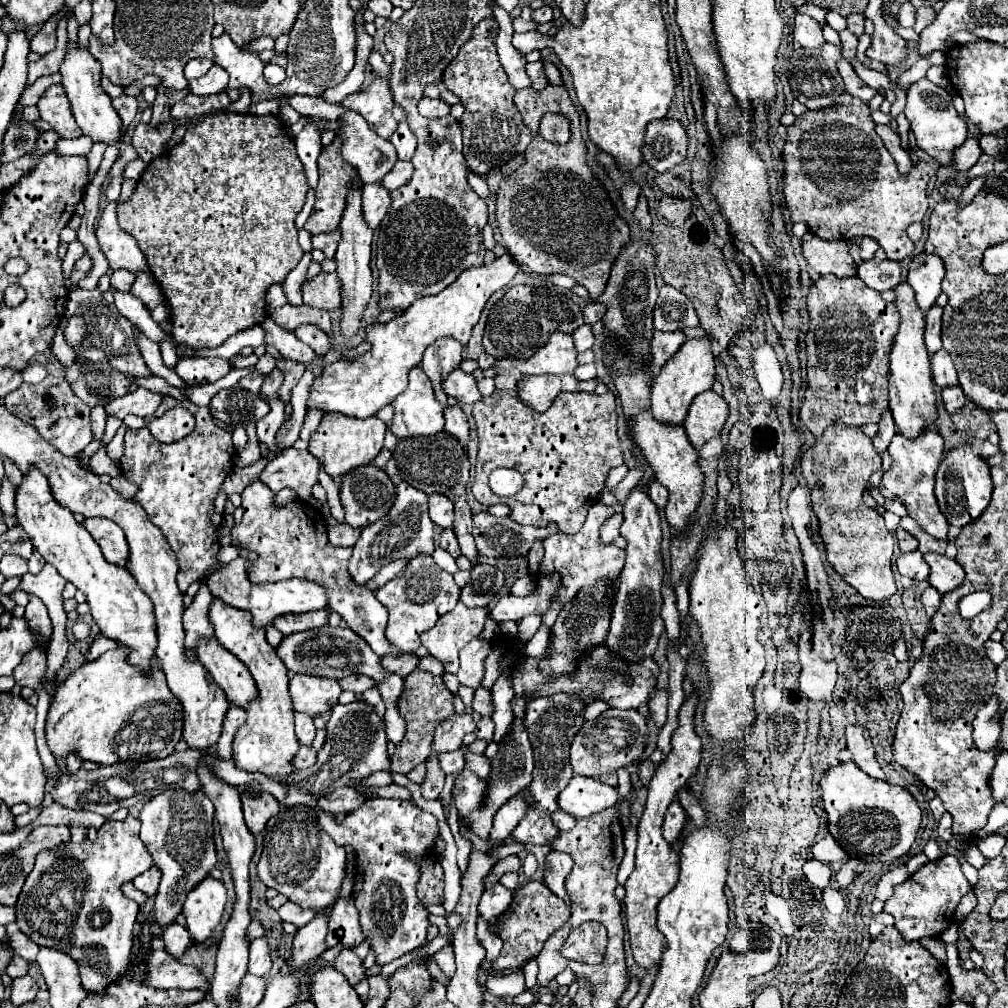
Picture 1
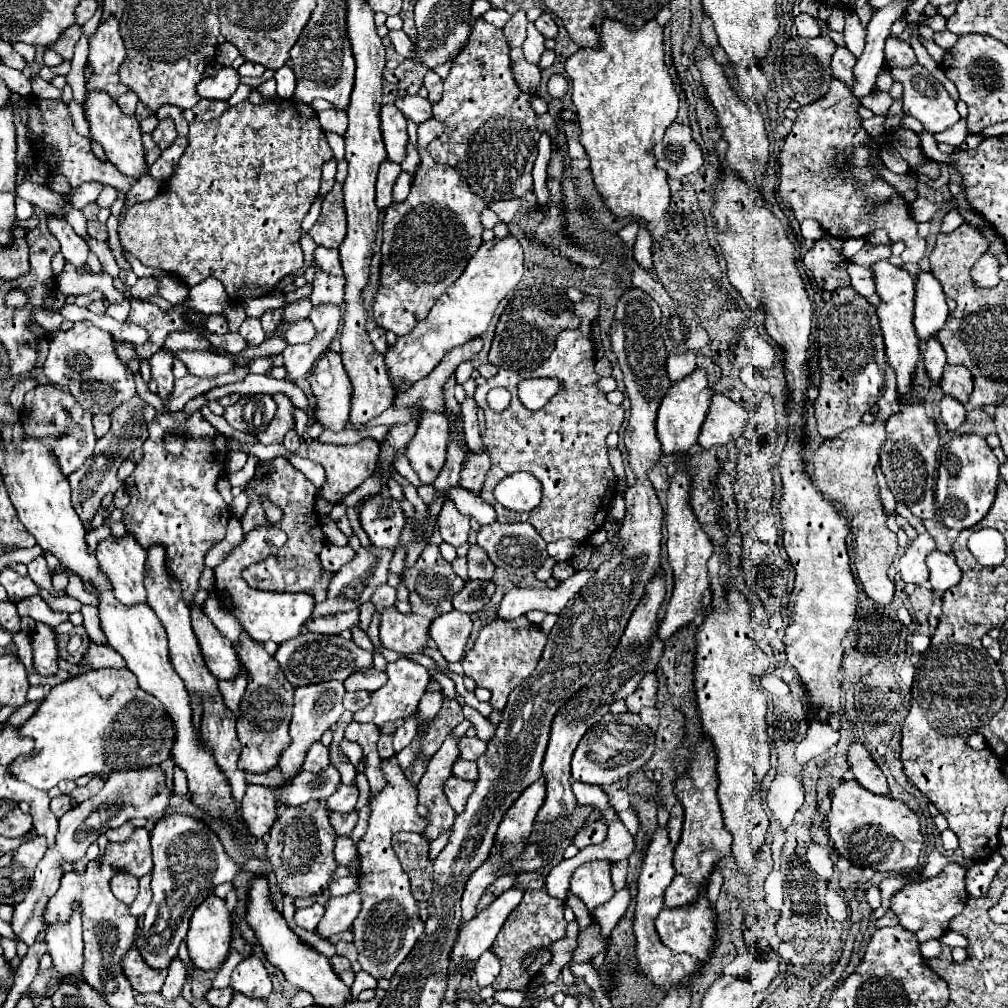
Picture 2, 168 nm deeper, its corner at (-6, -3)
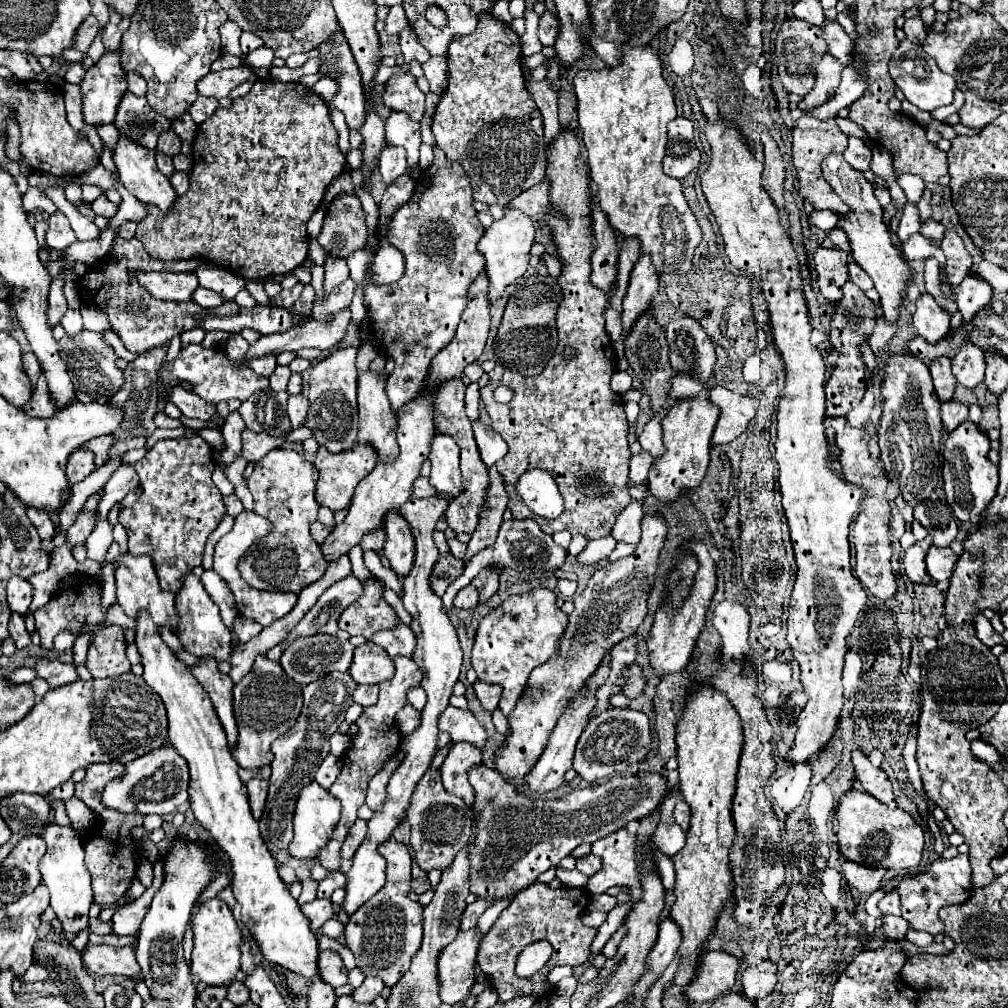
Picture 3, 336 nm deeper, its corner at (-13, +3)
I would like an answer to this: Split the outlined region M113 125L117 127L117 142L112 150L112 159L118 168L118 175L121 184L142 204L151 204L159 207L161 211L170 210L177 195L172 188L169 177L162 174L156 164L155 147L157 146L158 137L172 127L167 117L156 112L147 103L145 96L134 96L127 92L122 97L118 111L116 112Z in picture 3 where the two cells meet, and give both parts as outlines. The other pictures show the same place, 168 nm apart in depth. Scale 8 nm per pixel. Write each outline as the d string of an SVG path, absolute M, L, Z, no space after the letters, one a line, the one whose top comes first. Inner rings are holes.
M129 92L122 97L118 105L113 125L118 131L129 133L139 145L152 150L155 150L158 137L163 131L172 127L167 117L154 112L145 96L138 97Z
M123 130L117 132L117 142L112 150L112 159L118 168L118 175L121 179L121 184L126 186L126 189L142 204L151 204L159 207L161 211L170 210L177 195L172 188L169 177L162 174L156 164L155 150L148 149L144 145L139 145L134 138L131 138L129 133Z

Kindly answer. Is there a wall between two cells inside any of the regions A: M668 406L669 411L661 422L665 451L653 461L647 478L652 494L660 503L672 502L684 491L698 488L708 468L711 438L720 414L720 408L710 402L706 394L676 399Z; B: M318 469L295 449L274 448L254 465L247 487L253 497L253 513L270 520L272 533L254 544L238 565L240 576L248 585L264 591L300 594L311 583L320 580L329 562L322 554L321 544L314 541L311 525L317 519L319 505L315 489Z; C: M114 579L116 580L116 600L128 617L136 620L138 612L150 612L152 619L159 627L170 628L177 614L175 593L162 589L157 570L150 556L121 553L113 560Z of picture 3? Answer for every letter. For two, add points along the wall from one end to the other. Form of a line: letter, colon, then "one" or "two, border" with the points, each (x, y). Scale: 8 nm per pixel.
A: one
B: one
C: one

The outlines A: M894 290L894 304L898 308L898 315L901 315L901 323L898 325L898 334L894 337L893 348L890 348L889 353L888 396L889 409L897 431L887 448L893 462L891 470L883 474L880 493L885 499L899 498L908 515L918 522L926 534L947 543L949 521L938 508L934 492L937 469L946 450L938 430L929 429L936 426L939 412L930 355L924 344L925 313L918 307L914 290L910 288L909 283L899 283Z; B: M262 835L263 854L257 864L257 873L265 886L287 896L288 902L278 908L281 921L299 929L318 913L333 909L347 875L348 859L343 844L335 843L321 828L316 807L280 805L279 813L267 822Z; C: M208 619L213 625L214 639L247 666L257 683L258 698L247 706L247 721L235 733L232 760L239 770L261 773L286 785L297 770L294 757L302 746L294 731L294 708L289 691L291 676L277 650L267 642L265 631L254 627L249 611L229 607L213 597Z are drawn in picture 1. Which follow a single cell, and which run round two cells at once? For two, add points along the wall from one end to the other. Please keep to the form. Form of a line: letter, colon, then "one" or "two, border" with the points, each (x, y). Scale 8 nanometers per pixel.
A: two, border (929, 430), (923, 431), (914, 439), (909, 439), (897, 431)
B: two, border (288, 901), (293, 901), (303, 908), (311, 909), (316, 914)
C: one

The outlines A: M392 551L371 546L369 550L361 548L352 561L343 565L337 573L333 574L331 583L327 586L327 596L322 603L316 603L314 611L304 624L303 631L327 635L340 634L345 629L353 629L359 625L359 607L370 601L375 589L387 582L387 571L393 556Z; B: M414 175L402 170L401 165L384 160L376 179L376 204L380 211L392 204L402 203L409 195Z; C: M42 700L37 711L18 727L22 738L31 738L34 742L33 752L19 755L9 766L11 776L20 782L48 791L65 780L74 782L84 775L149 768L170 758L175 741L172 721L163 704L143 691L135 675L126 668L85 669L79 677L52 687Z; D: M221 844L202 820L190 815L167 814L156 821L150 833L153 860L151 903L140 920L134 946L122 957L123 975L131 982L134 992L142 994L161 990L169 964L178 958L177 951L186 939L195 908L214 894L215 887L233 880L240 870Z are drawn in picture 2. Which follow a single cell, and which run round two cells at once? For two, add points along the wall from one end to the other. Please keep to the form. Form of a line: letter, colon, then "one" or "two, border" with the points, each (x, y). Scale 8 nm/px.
A: two, border (357, 608), (319, 616), (307, 622)
B: two, border (402, 170), (391, 189), (392, 203)
C: one
D: two, border (134, 946), (151, 967), (158, 970), (167, 969)

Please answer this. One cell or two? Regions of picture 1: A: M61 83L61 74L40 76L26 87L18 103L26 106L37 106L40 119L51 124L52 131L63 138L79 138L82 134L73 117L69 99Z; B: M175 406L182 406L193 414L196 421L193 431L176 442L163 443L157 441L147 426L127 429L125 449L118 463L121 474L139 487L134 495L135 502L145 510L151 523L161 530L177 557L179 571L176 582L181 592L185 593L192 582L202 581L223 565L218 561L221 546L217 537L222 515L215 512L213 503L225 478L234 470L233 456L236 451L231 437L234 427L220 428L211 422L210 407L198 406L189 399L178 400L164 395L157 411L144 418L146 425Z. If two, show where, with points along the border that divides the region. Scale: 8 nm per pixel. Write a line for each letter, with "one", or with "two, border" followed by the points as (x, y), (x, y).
A: two, border (59, 84), (53, 83), (38, 98), (36, 104)
B: one

